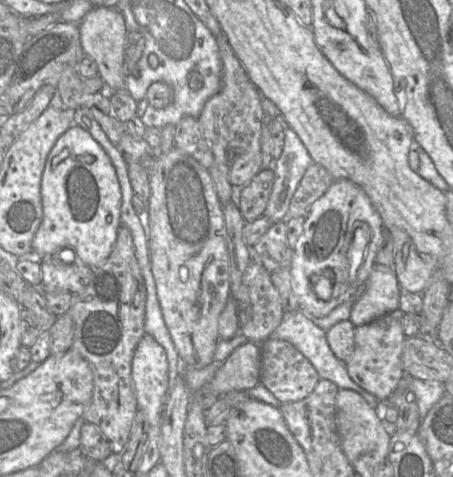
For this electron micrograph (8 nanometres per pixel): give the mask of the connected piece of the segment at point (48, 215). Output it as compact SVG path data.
M72 123L56 141L50 151L41 179L43 217L32 241L31 258L43 258L68 247L75 251L81 264L89 267L101 265L110 255L121 225L121 188L116 170L101 145L84 129Z

